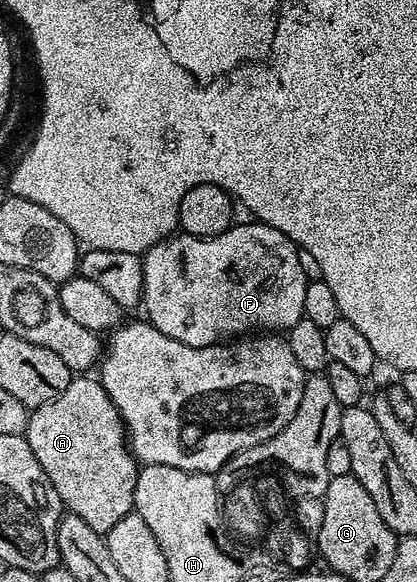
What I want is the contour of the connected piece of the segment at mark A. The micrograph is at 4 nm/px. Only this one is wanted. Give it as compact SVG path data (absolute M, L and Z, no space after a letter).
M77 375L67 383L67 391L51 403L43 403L38 409L32 410L25 428L24 437L35 451L35 459L39 459L39 467L47 471L47 479L51 479L55 491L59 491L62 506L68 512L79 515L90 527L95 527L99 534L106 534L119 523L119 519L128 517L134 512L135 483L139 472L138 458L129 448L125 424L121 422L115 403L101 386L100 380L93 375Z

